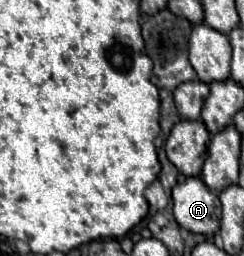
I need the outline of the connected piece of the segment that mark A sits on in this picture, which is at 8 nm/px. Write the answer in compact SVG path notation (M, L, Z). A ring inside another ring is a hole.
M185 177L173 187L173 215L181 227L193 233L205 233L213 235L219 229L219 219L221 219L221 203L217 193L209 191L209 187L199 179L199 177Z

